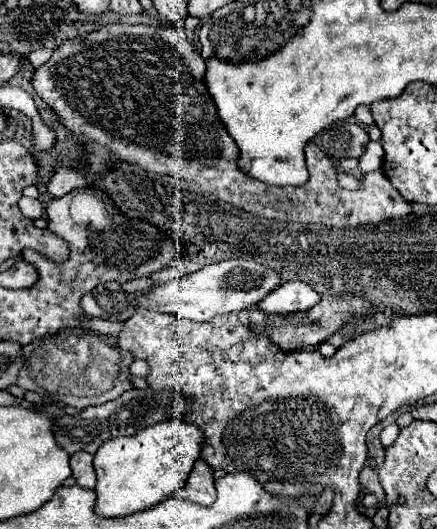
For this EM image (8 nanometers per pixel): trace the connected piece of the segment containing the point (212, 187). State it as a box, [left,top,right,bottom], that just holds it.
[32,25,410,227]

